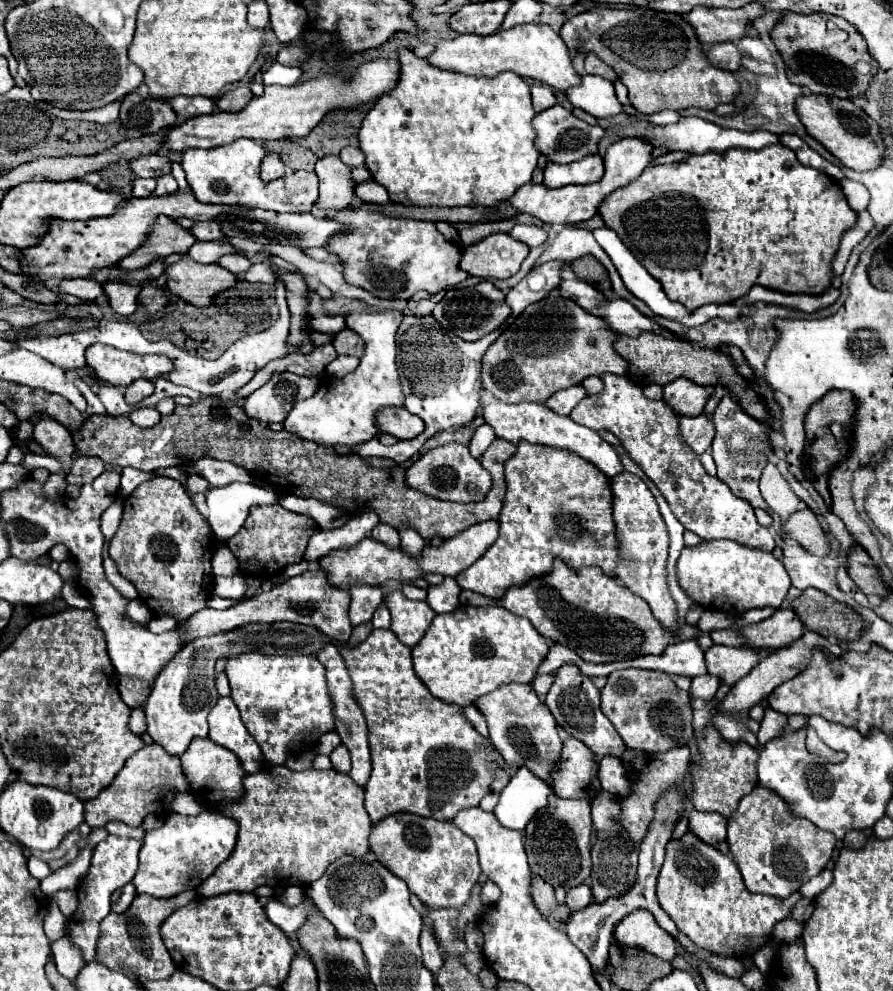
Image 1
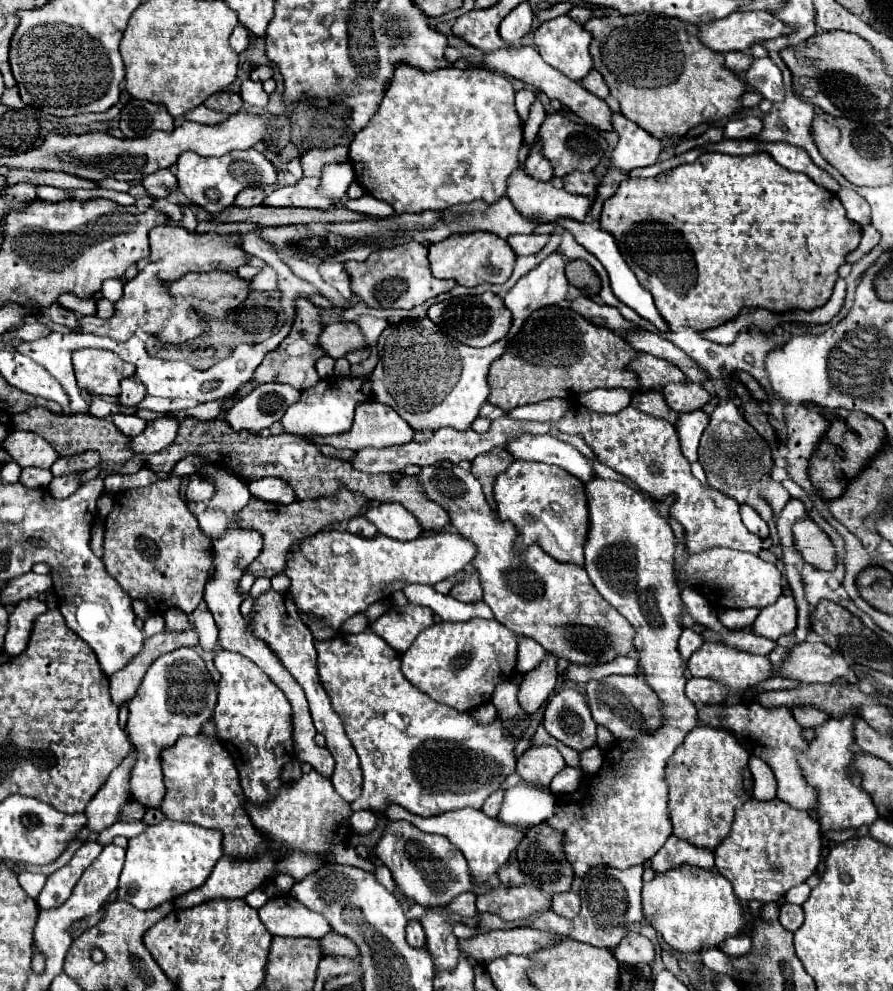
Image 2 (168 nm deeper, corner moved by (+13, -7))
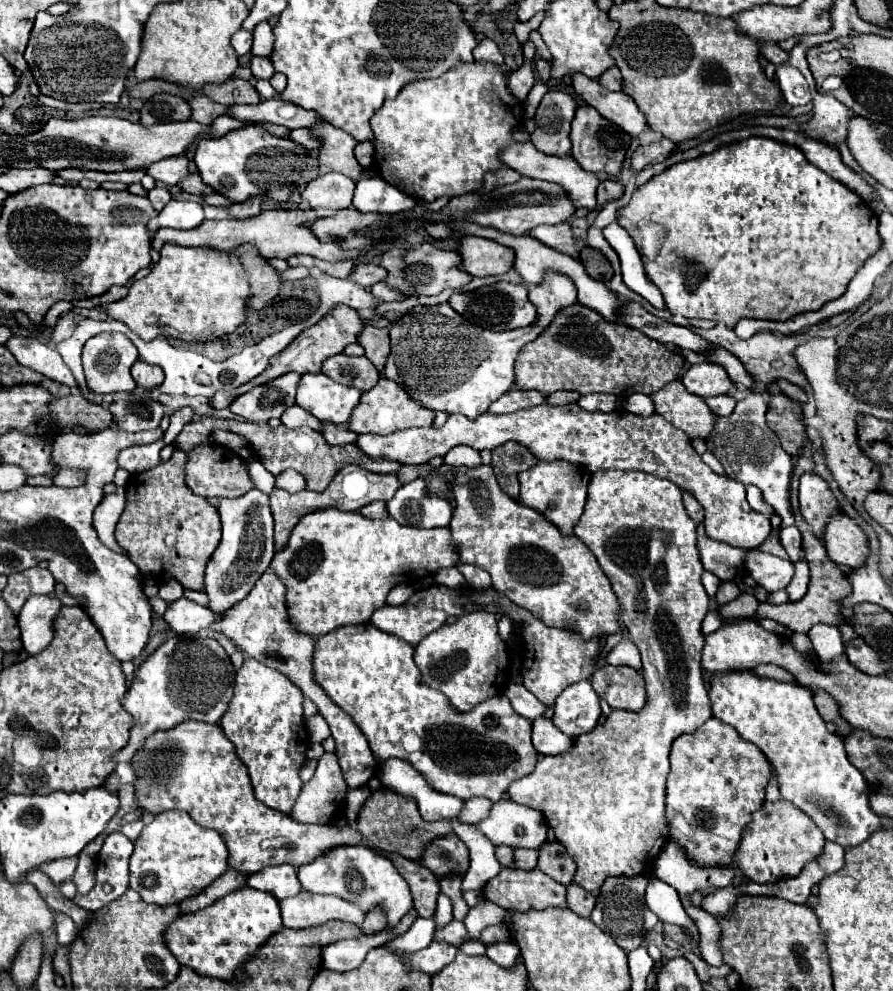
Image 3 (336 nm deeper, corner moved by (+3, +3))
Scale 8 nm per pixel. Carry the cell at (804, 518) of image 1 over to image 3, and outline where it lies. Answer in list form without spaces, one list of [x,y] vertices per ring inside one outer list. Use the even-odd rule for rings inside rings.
[[[841,512],[833,514],[833,518],[829,518],[825,524],[823,542],[827,556],[839,566],[857,568],[861,562],[865,562],[869,552],[865,532]]]

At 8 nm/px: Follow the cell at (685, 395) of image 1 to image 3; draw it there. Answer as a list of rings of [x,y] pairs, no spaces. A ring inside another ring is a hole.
[[[703,362],[703,364],[695,364],[695,368],[689,368],[683,376],[681,376],[683,386],[699,396],[699,398],[709,398],[709,396],[719,396],[719,394],[727,394],[733,390],[733,384],[727,376],[727,372],[711,362]]]

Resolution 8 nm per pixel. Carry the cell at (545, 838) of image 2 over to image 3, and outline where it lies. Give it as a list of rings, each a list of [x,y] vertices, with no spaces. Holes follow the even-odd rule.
[[[547,840],[543,846],[539,846],[539,862],[537,868],[545,872],[549,878],[555,878],[559,884],[571,884],[575,876],[575,860],[569,856],[565,848],[561,848],[561,842]]]

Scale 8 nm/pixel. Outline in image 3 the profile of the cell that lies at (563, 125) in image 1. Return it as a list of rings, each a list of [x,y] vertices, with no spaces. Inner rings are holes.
[[[581,106],[575,112],[575,118],[571,122],[571,142],[573,142],[573,150],[571,156],[575,158],[575,162],[587,170],[587,172],[607,172],[611,176],[617,176],[625,158],[625,152],[629,148],[629,134],[623,132],[617,124],[605,120],[595,108],[591,106]],[[589,138],[589,146],[585,146],[585,150],[581,150],[581,142]]]

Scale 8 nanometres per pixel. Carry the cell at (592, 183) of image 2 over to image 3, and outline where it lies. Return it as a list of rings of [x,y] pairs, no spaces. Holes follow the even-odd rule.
[[[603,180],[597,188],[597,204],[603,206],[623,194],[623,184],[619,180]]]

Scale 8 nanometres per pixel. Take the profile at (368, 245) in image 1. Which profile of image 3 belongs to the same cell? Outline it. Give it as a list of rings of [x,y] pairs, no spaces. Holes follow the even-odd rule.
[[[423,242],[417,248],[393,248],[383,252],[379,266],[387,270],[387,278],[383,280],[389,288],[399,290],[403,296],[433,296],[445,288],[463,288],[471,282],[471,276],[461,272],[457,264],[461,262],[455,250],[441,250],[433,242]]]

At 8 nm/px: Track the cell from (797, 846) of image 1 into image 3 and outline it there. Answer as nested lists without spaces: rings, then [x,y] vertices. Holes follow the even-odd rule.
[[[787,800],[765,802],[761,810],[753,814],[753,822],[743,830],[741,842],[735,852],[735,862],[741,872],[757,884],[773,884],[783,878],[795,878],[801,874],[807,862],[817,860],[825,846],[825,836],[817,824],[805,816],[803,810],[797,810]]]

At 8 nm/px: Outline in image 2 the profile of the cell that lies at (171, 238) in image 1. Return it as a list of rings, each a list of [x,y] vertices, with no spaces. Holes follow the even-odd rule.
[[[161,224],[149,232],[149,244],[151,244],[151,254],[147,258],[139,260],[137,268],[143,270],[147,264],[163,260],[163,280],[167,280],[167,282],[175,282],[177,278],[185,276],[187,272],[207,272],[211,268],[237,270],[239,266],[249,262],[249,256],[241,248],[239,234],[227,234],[227,236],[221,236],[215,232],[197,234],[197,232],[185,230],[183,226]]]

